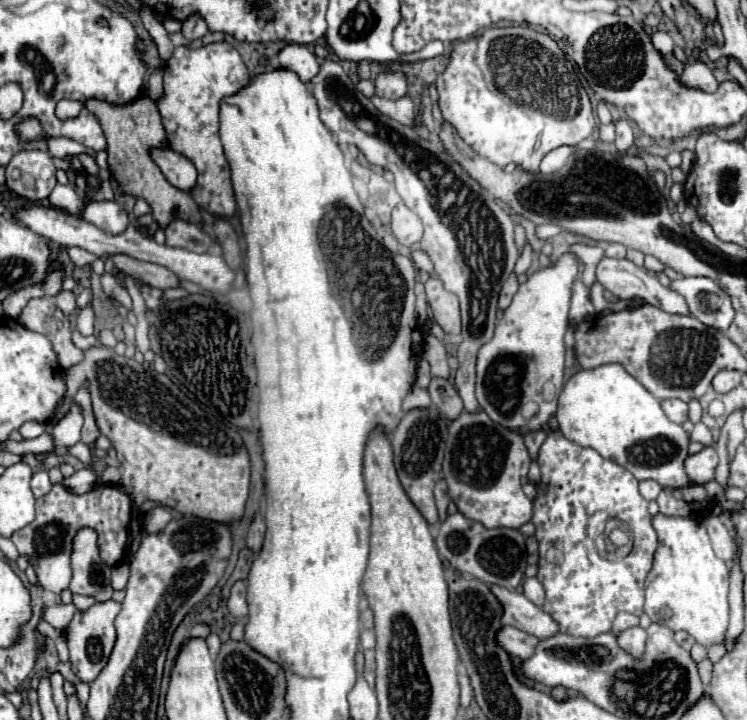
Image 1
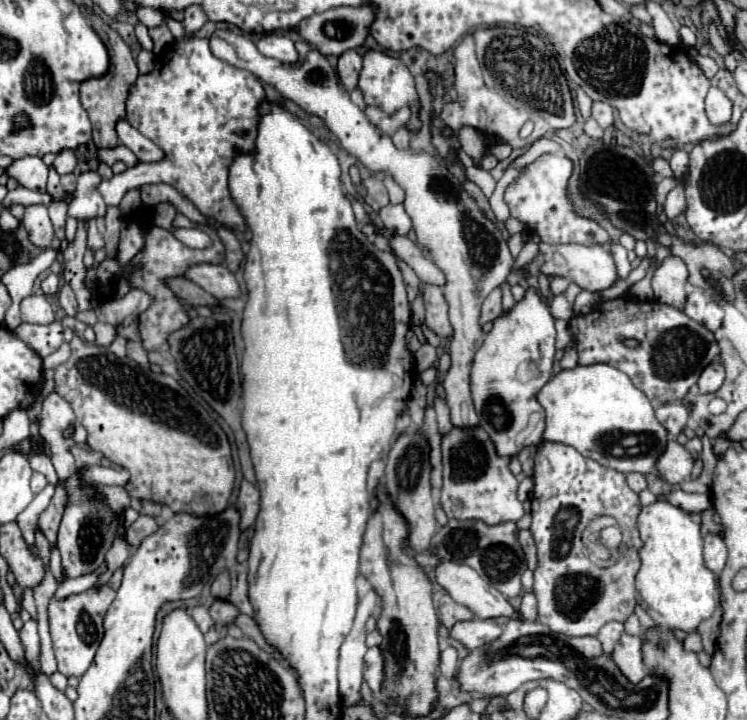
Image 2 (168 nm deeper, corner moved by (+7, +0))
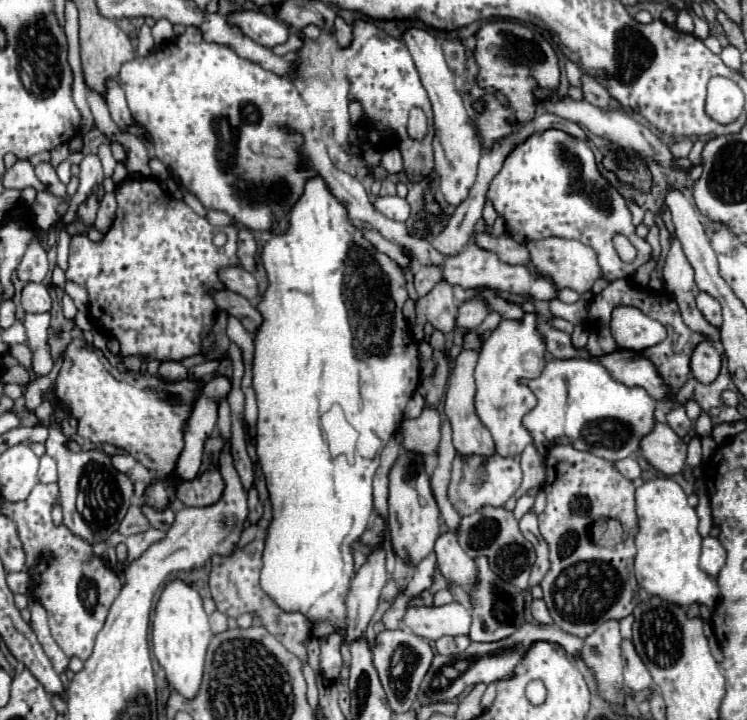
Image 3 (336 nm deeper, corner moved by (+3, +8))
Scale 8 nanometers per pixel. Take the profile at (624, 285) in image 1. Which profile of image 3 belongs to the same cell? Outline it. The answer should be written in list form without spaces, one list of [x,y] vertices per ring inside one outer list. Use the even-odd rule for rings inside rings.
[[[548,237],[548,239],[540,239],[540,241],[528,241],[526,247],[530,249],[534,269],[538,273],[542,273],[542,275],[550,275],[554,279],[554,283],[558,285],[558,289],[570,287],[570,289],[574,289],[578,293],[584,293],[584,291],[592,289],[594,281],[602,275],[596,251],[592,247],[588,247],[588,245],[584,245],[582,241]]]

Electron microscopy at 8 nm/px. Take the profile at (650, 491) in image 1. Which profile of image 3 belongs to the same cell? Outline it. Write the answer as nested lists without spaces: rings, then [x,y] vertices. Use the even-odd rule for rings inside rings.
[[[632,457],[622,459],[622,461],[614,463],[614,465],[616,465],[616,467],[618,467],[618,471],[620,471],[624,477],[628,477],[628,479],[638,479],[638,477],[642,475],[642,469],[640,469],[638,461],[636,461],[636,459],[632,459]]]

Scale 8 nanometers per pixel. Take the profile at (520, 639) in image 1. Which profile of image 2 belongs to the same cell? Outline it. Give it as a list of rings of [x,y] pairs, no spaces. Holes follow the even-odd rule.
[[[470,619],[462,623],[454,623],[454,627],[448,631],[450,639],[462,643],[466,649],[476,649],[482,645],[488,645],[502,633],[502,627],[494,621],[484,619]]]

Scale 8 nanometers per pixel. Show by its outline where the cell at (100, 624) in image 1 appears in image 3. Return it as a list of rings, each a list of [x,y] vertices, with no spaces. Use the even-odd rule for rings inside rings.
[[[38,483],[26,501],[2,503],[2,515],[14,519],[18,527],[18,537],[26,551],[26,565],[36,585],[32,587],[32,595],[48,611],[54,641],[68,657],[86,661],[92,653],[96,635],[104,627],[108,607],[118,597],[122,583],[100,557],[92,555],[92,547],[88,543],[82,543],[82,539],[72,535],[64,525],[54,527],[50,511],[56,497],[56,483]]]

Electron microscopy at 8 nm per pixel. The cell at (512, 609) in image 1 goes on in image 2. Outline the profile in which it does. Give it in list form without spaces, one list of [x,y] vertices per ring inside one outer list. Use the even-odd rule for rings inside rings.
[[[440,559],[440,563],[436,565],[436,581],[448,591],[448,595],[456,603],[468,607],[478,619],[520,619],[520,615],[512,609],[506,597],[492,585],[482,581],[482,577],[472,567]]]

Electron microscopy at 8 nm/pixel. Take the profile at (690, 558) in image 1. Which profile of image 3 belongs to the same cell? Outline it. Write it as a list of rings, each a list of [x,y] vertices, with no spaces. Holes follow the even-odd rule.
[[[656,477],[636,489],[636,581],[648,595],[690,607],[692,603],[716,607],[720,601],[720,589],[716,577],[700,569],[702,537],[698,533],[698,515],[686,501],[682,487],[670,477]]]

